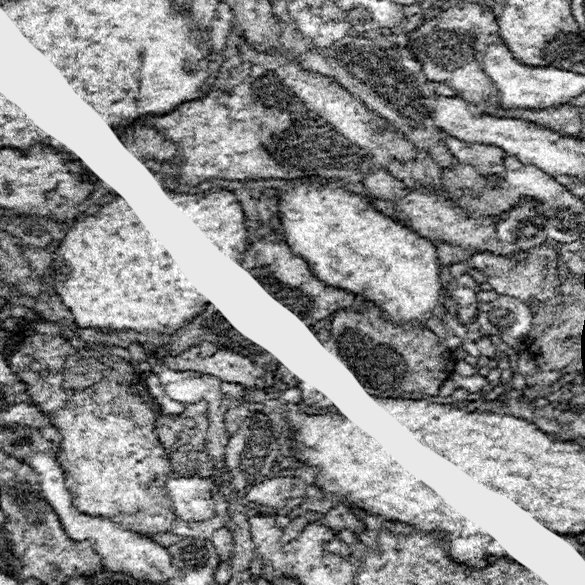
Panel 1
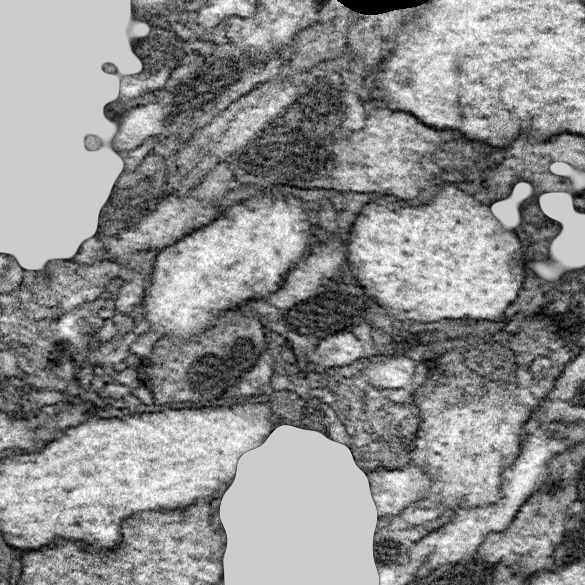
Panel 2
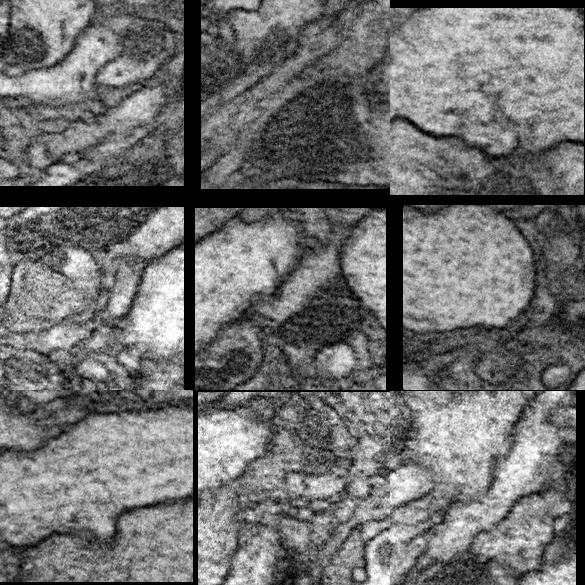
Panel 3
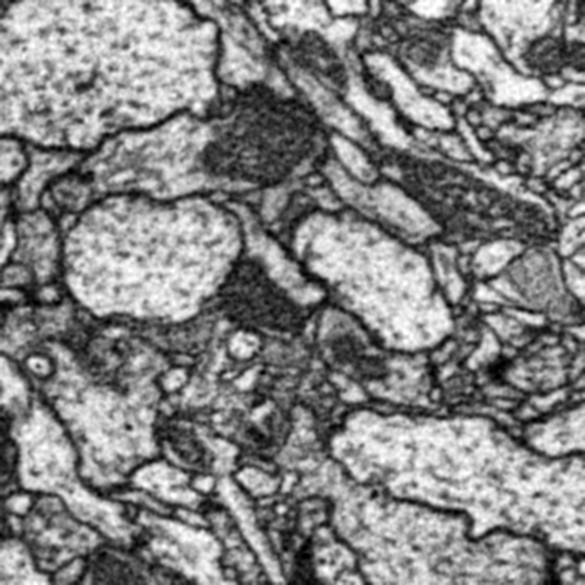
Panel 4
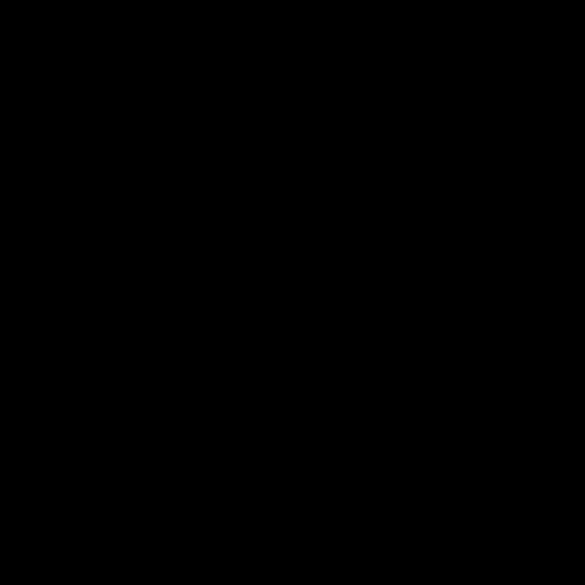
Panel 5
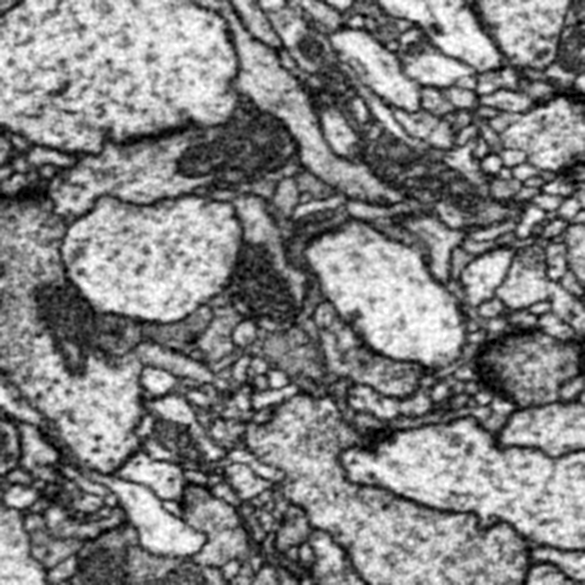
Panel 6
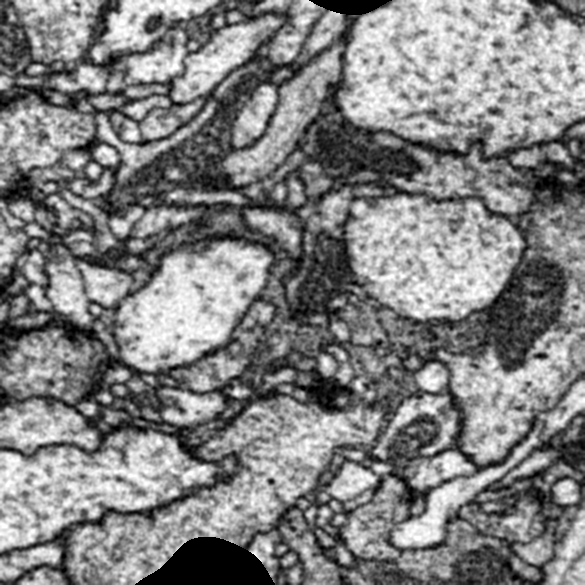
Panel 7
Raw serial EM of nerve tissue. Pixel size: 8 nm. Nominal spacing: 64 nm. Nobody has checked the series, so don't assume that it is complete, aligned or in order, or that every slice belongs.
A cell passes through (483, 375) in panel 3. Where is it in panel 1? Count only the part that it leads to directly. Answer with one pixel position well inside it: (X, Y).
(78, 372)

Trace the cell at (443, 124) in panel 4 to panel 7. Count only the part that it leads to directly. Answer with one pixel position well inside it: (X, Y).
(235, 45)

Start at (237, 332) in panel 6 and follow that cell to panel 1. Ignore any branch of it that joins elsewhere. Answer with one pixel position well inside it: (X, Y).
(229, 367)

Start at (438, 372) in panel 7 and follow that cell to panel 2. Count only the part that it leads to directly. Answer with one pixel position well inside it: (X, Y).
(397, 373)

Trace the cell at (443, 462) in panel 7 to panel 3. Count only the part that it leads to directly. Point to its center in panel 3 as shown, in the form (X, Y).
(409, 482)

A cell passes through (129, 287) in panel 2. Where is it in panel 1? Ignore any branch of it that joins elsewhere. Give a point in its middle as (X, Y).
(466, 302)

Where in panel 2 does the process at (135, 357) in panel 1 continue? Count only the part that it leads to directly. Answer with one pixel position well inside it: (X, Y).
(417, 353)

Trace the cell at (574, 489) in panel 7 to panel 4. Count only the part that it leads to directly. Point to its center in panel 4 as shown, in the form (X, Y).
(18, 502)

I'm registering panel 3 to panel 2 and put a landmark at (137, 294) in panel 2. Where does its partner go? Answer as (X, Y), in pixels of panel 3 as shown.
(125, 305)

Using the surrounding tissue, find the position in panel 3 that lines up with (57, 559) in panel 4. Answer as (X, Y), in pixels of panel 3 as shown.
(517, 559)

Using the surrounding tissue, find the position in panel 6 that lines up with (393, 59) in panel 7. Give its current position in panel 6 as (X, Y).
(191, 59)

